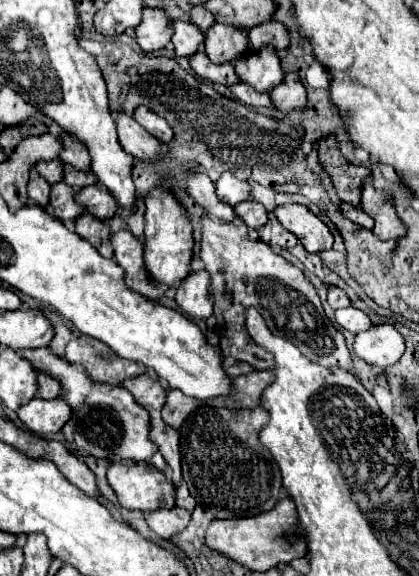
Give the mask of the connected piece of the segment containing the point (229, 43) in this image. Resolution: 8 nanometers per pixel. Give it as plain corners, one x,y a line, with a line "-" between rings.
216,23
206,31
206,53
216,63
232,63
248,49
248,29

